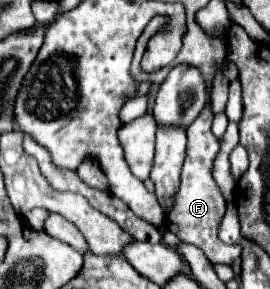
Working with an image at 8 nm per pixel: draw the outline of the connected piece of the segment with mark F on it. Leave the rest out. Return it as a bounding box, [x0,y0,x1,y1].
[167,108,241,266]

